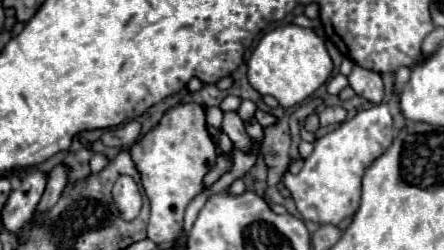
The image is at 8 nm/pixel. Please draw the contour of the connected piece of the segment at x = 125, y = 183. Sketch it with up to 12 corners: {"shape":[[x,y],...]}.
{"shape":[[117,180],[113,198],[125,220],[137,218],[141,194],[135,180]]}

